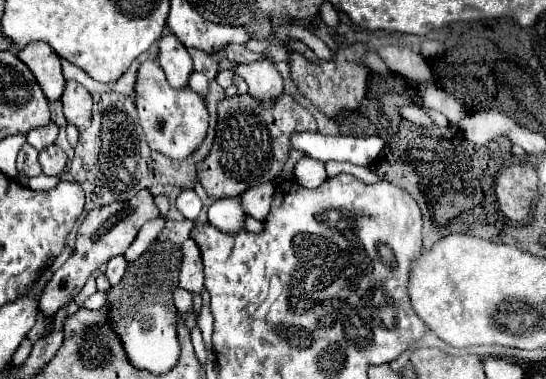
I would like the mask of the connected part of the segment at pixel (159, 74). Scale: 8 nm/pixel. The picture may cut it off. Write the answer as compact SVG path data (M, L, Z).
M145 61L141 63L137 71L135 81L135 107L139 115L139 125L143 129L145 141L151 151L165 155L171 161L185 161L191 157L205 141L207 127L209 127L209 115L203 99L191 91L175 91L159 67L157 61Z

